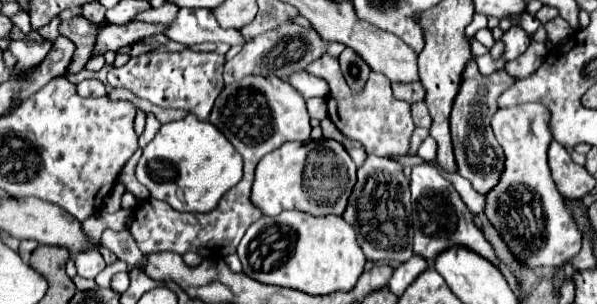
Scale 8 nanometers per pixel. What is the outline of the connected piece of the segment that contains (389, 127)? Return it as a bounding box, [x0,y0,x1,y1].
[307,55,413,157]

